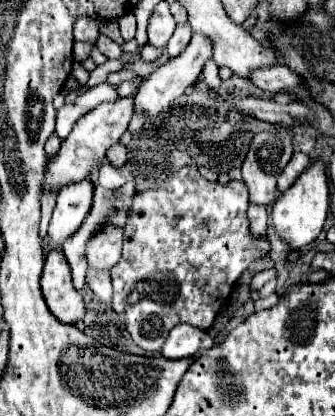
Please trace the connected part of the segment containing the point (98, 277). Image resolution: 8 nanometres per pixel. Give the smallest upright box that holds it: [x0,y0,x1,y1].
[86,268,112,304]

